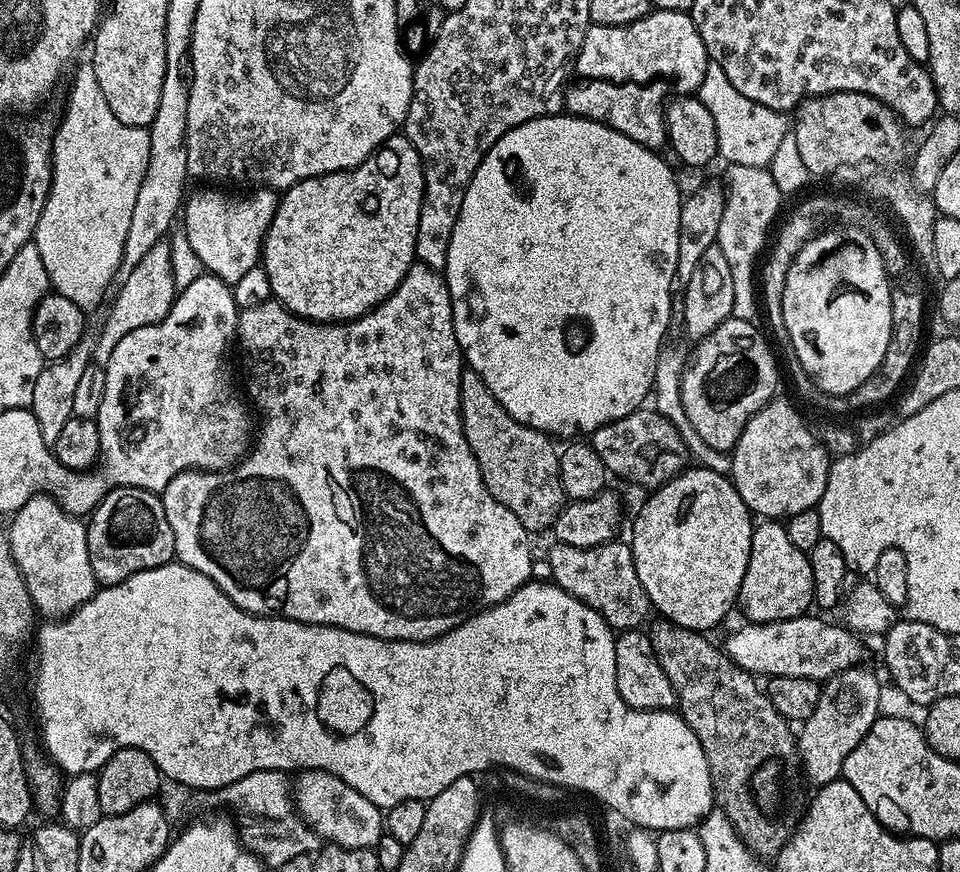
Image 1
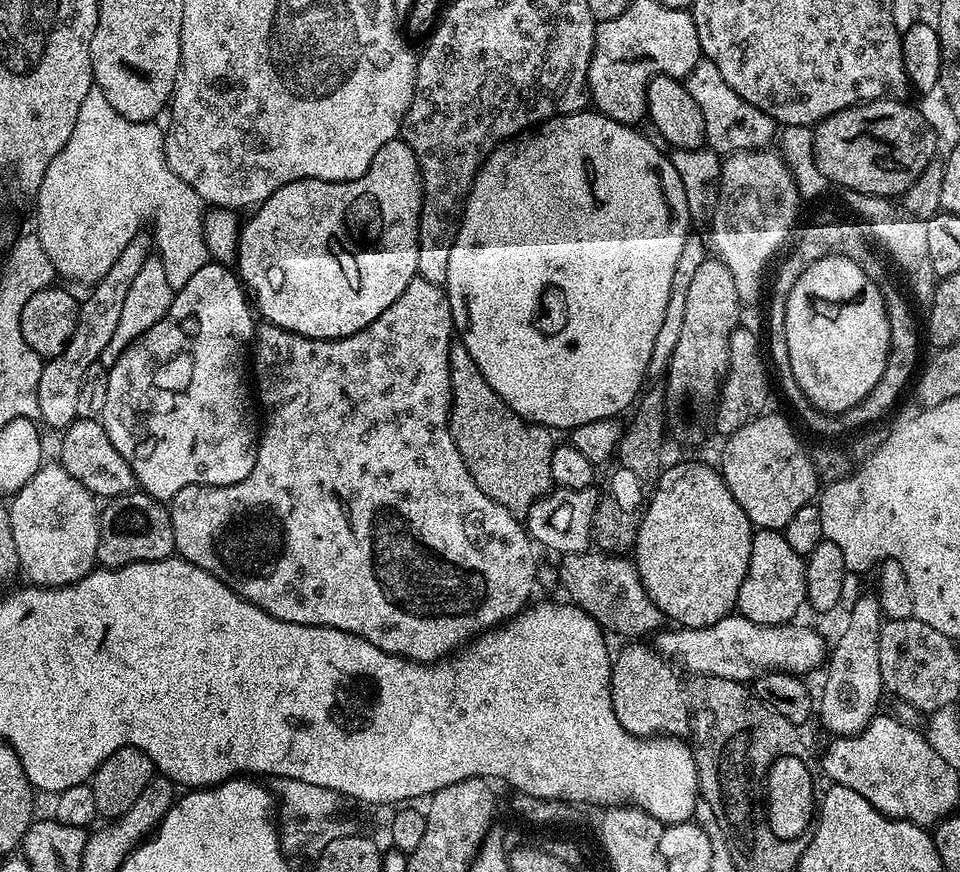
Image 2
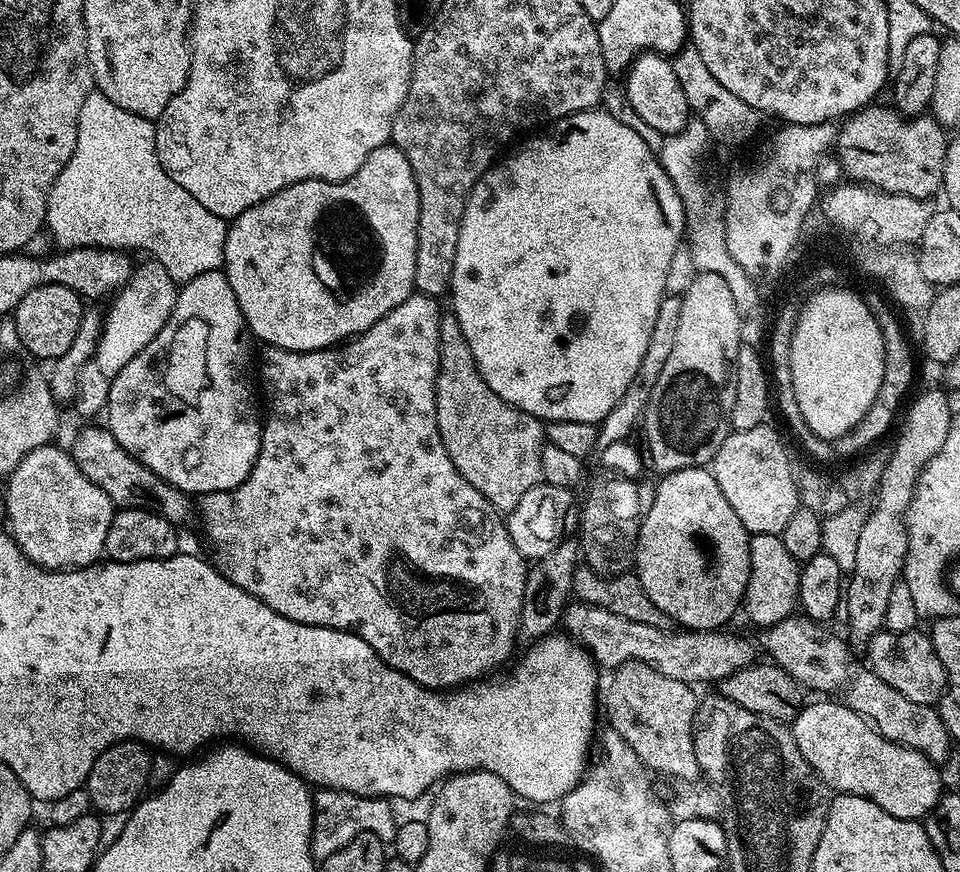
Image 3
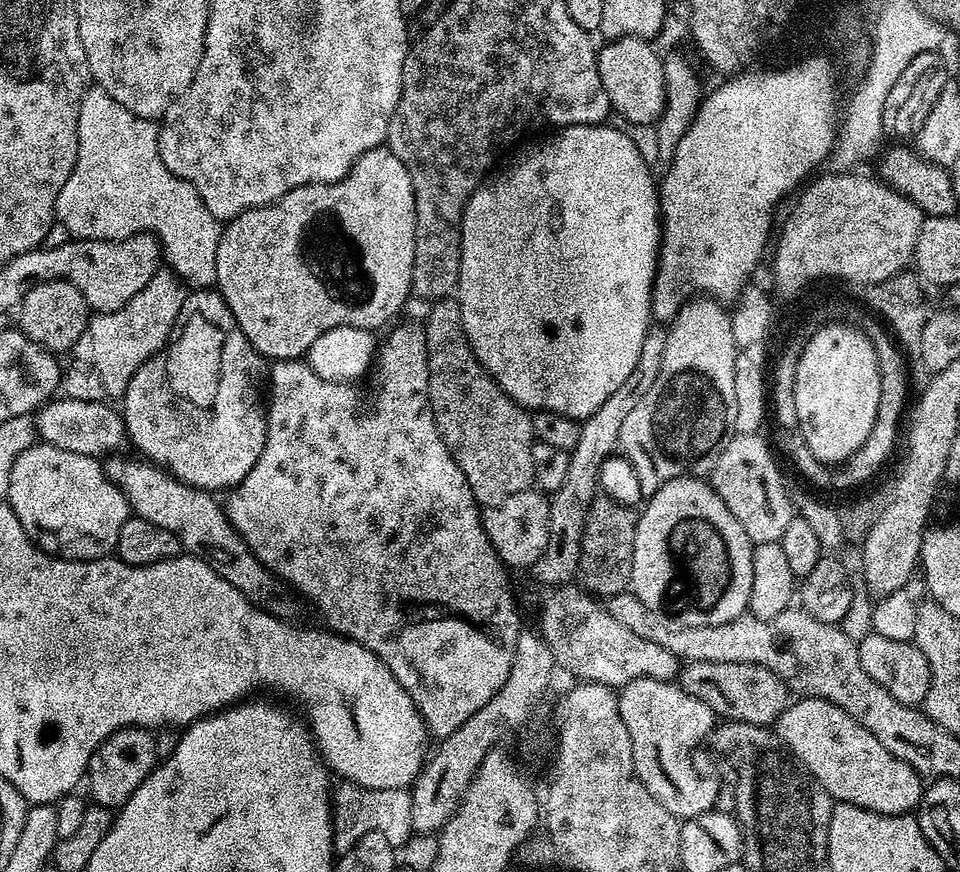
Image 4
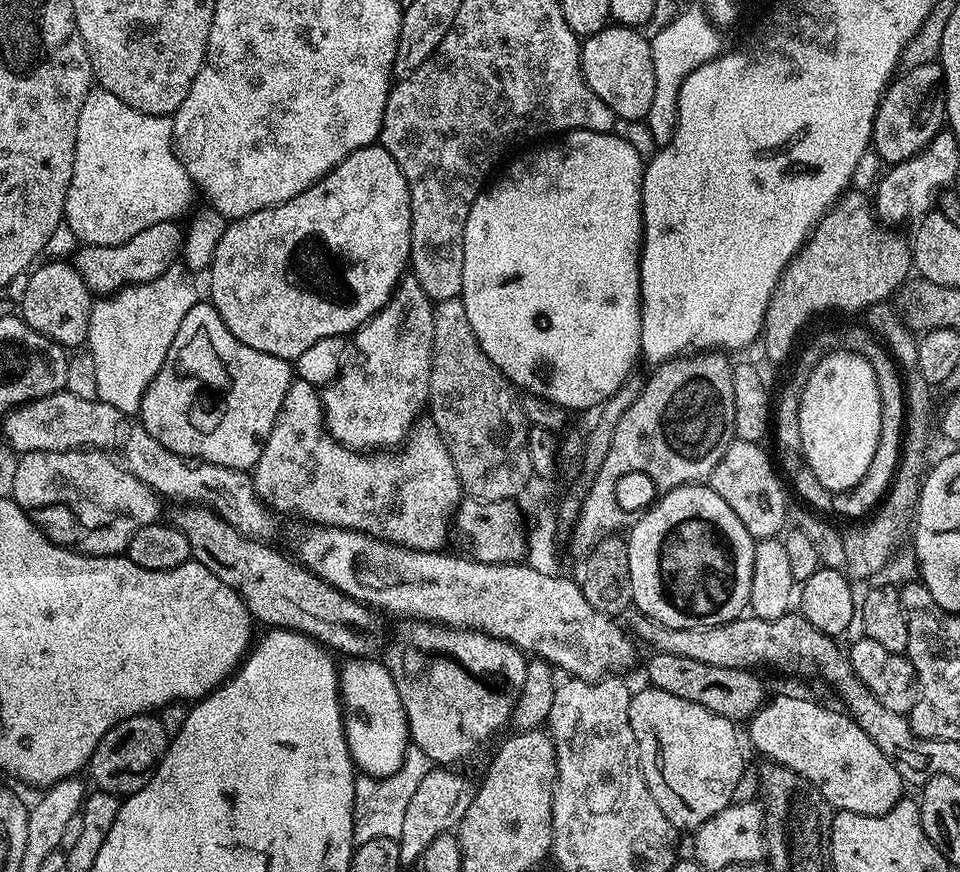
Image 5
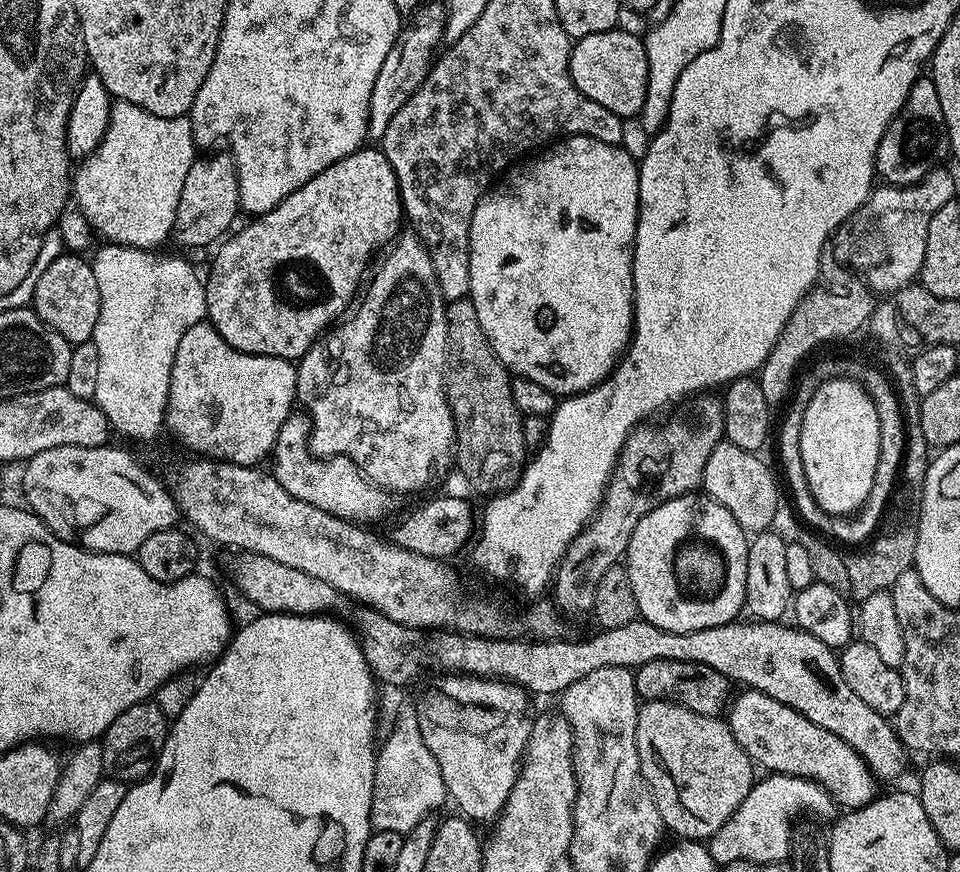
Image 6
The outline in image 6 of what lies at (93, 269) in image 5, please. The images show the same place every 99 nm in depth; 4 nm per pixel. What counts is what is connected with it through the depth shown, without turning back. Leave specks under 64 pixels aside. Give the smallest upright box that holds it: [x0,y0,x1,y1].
[171,151,241,248]

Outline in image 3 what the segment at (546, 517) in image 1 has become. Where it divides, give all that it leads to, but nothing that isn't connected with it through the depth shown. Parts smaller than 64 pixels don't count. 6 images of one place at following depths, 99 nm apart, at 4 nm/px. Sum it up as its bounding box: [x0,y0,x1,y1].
[436,315,546,514]

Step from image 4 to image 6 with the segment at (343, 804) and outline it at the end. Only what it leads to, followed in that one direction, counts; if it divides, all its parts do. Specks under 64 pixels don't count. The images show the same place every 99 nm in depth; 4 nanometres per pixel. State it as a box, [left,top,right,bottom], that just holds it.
[370,706,446,834]

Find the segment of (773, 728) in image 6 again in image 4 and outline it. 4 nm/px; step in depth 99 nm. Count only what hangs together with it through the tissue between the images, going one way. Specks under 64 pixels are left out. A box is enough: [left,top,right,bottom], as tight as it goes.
[774,698,926,816]

